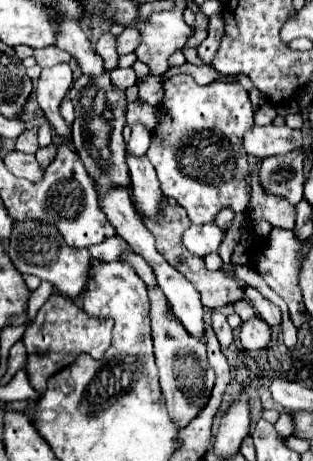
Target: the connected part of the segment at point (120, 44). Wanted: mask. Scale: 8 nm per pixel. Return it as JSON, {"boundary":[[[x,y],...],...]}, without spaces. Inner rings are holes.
{"boundary":[[[125,29],[125,31],[117,37],[117,53],[119,53],[119,55],[133,53],[137,45],[139,45],[139,33],[135,33],[135,31]]]}

